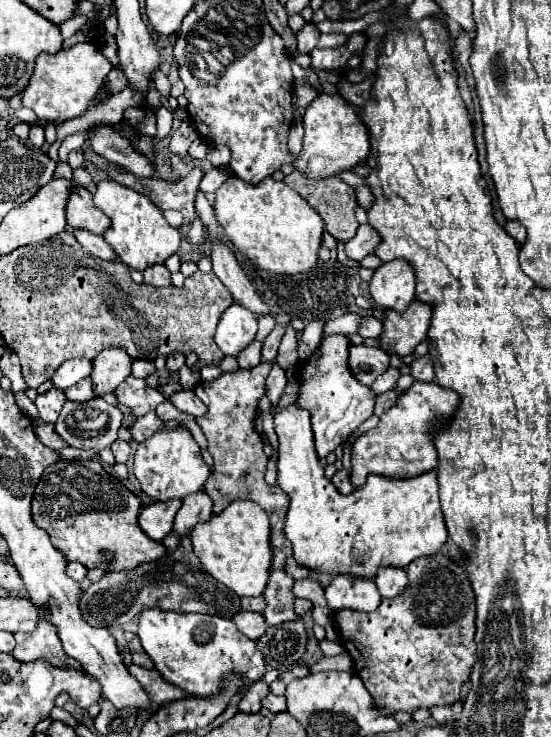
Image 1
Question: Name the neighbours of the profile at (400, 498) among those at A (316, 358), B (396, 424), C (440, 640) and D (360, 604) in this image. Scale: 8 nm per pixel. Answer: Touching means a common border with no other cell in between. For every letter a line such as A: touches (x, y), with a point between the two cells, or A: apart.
A: touches (311, 428)
B: touches (393, 477)
C: touches (423, 556)
D: touches (354, 575)

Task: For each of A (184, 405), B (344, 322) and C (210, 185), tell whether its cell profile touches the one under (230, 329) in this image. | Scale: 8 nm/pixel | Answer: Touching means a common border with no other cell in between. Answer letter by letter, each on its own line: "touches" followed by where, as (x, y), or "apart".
A: apart
B: apart
C: apart

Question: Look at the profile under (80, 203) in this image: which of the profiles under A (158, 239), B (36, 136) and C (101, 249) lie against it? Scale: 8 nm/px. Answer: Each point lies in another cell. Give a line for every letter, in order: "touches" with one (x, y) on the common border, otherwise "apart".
A: touches (102, 211)
B: apart
C: touches (88, 232)

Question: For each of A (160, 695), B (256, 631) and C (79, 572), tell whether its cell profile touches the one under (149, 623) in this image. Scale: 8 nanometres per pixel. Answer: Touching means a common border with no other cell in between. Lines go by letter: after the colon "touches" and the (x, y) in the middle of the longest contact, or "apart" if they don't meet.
A: touches (172, 683)
B: touches (241, 631)
C: apart

